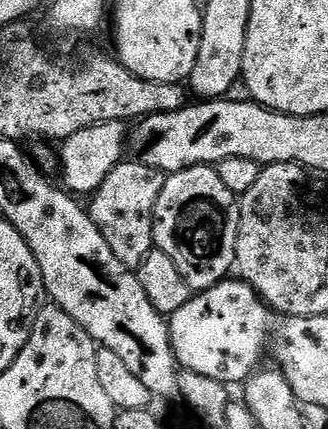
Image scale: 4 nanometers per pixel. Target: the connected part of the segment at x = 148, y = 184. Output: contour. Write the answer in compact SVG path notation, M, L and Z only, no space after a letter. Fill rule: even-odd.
M125 158L115 166L115 170L111 170L111 174L107 174L103 186L92 193L93 205L88 205L87 208L89 216L95 226L99 226L107 246L115 250L115 258L119 258L123 266L135 270L143 258L153 252L155 202L159 202L159 194L163 194L165 177L166 173L140 164L135 158Z

